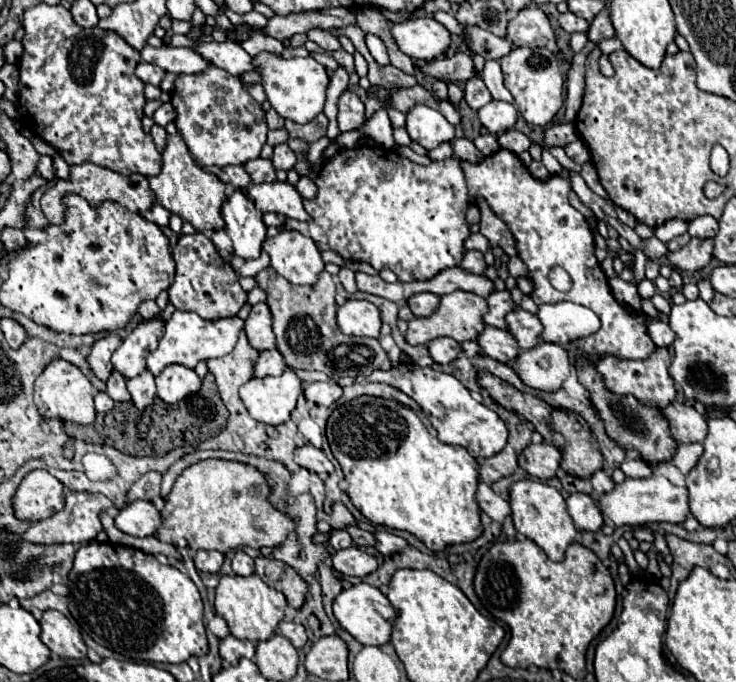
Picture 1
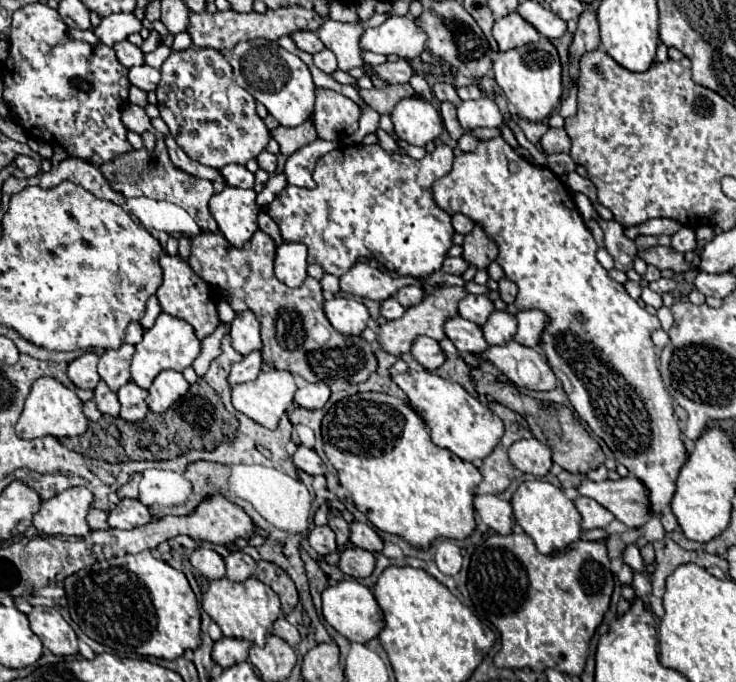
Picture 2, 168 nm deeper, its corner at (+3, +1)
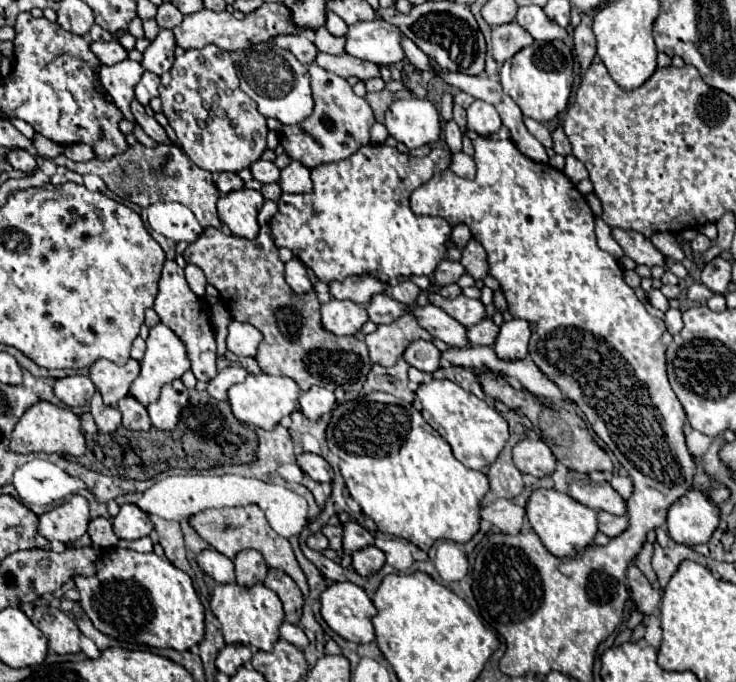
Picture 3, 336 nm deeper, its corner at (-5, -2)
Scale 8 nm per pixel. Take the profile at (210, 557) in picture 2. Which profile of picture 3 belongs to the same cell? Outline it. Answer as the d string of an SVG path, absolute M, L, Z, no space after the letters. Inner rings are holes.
M207 548L207 550L199 552L197 554L197 564L199 564L199 568L205 570L205 574L209 574L219 584L235 582L233 562L227 556L219 554L215 548Z

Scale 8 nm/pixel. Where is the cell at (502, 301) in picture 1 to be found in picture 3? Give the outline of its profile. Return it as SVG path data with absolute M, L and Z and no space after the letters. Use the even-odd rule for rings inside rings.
M439 292L429 294L429 302L445 310L451 318L455 318L463 326L473 326L475 322L481 322L485 318L485 306L481 300L471 300L467 296L457 296L457 298L443 298Z

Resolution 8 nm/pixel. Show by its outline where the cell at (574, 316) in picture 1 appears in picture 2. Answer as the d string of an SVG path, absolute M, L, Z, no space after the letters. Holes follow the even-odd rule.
M529 309L529 311L517 313L517 319L519 319L519 329L517 329L515 341L543 353L541 335L543 335L545 327L549 325L549 315L539 311L539 309Z

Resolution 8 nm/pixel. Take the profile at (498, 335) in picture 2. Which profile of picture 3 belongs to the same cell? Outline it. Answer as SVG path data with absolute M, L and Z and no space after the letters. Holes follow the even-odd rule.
M485 318L479 324L467 328L467 340L475 346L491 346L491 342L495 342L495 330L499 330L499 326L495 326L493 320Z

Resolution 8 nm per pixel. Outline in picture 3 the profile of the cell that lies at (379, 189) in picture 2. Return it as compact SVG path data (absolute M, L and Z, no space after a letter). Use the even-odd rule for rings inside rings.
M367 144L359 148L351 158L335 164L323 164L311 170L313 192L309 194L281 194L277 214L271 218L271 238L277 248L285 246L295 256L299 256L321 282L343 280L355 274L367 274L383 282L395 282L401 276L413 274L433 274L435 266L447 258L447 240L451 236L451 226L443 218L417 216L409 208L409 196L433 174L447 170L451 154L445 146L433 146L433 150L423 156L401 154L397 148L385 144Z

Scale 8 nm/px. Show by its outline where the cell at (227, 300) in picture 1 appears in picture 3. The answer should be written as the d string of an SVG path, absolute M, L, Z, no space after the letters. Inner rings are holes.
M167 260L163 266L163 274L159 278L159 292L157 292L153 310L157 312L159 320L167 328L171 328L179 336L179 340L185 344L185 352L191 362L191 372L195 374L195 378L201 382L209 382L211 378L215 378L217 344L215 344L215 334L209 322L209 306L189 290L185 282L185 272L181 266L177 266L175 260Z

